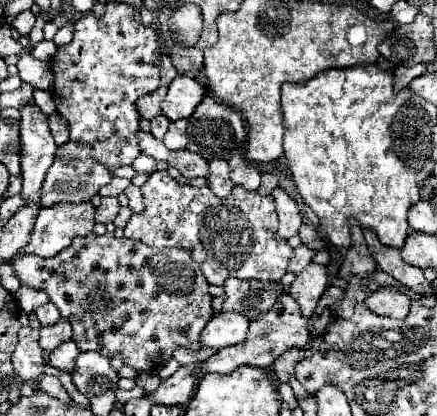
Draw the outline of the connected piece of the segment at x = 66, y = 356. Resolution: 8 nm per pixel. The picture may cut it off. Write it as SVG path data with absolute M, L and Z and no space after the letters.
M71 340L71 342L63 342L63 346L57 346L55 350L51 350L49 362L51 362L53 368L71 372L77 356L79 356L79 348L77 348L77 344Z

